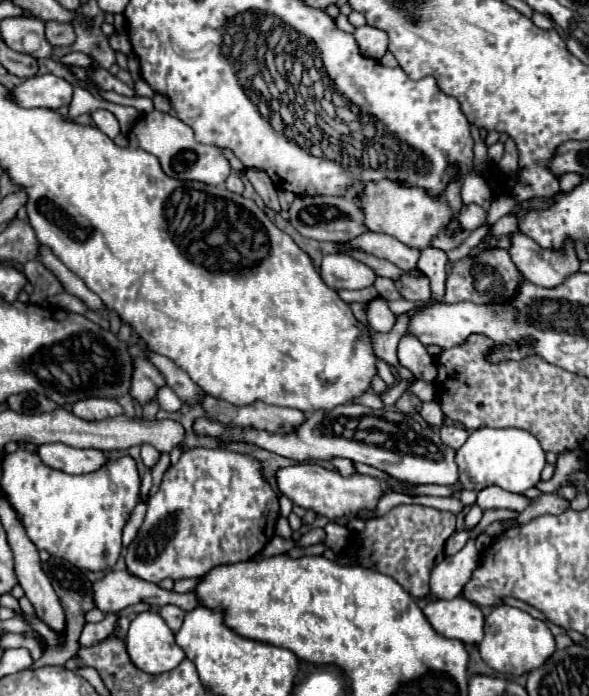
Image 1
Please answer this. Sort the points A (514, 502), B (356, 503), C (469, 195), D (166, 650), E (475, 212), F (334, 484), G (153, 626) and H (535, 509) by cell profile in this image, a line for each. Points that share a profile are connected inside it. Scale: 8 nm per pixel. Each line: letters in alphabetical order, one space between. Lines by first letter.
A
B F
C
D G
E
H

